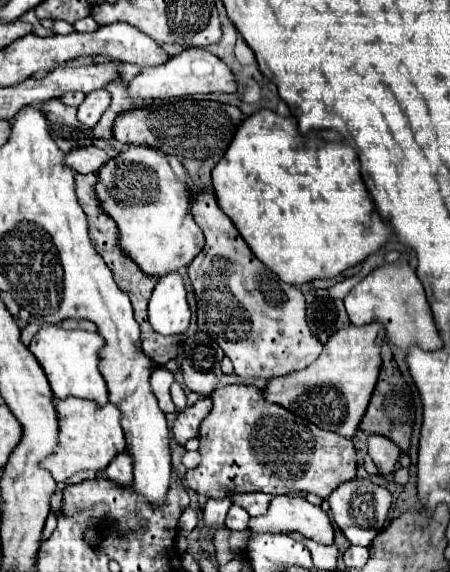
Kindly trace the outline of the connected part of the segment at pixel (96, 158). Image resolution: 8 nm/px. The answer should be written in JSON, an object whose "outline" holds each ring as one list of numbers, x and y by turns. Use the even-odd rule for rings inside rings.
{"outline":[[85,146,85,148,73,148,65,154,63,164,79,174,97,172,105,162,109,160,107,152,97,146]]}

